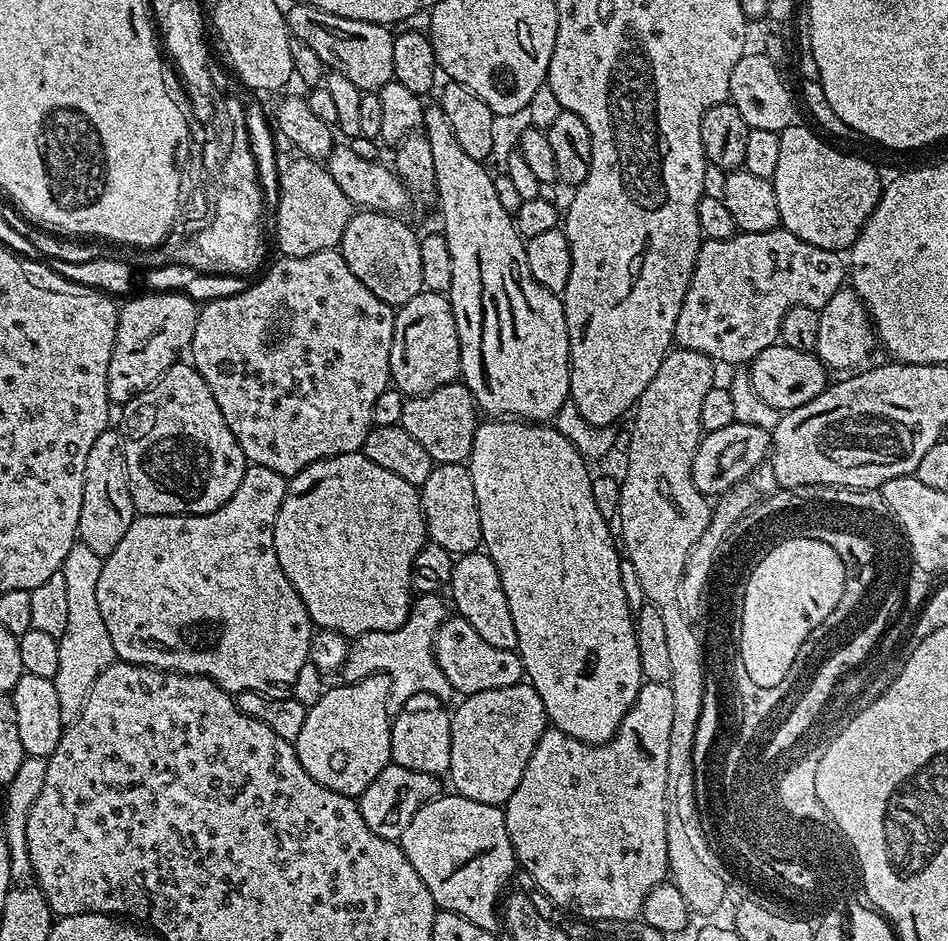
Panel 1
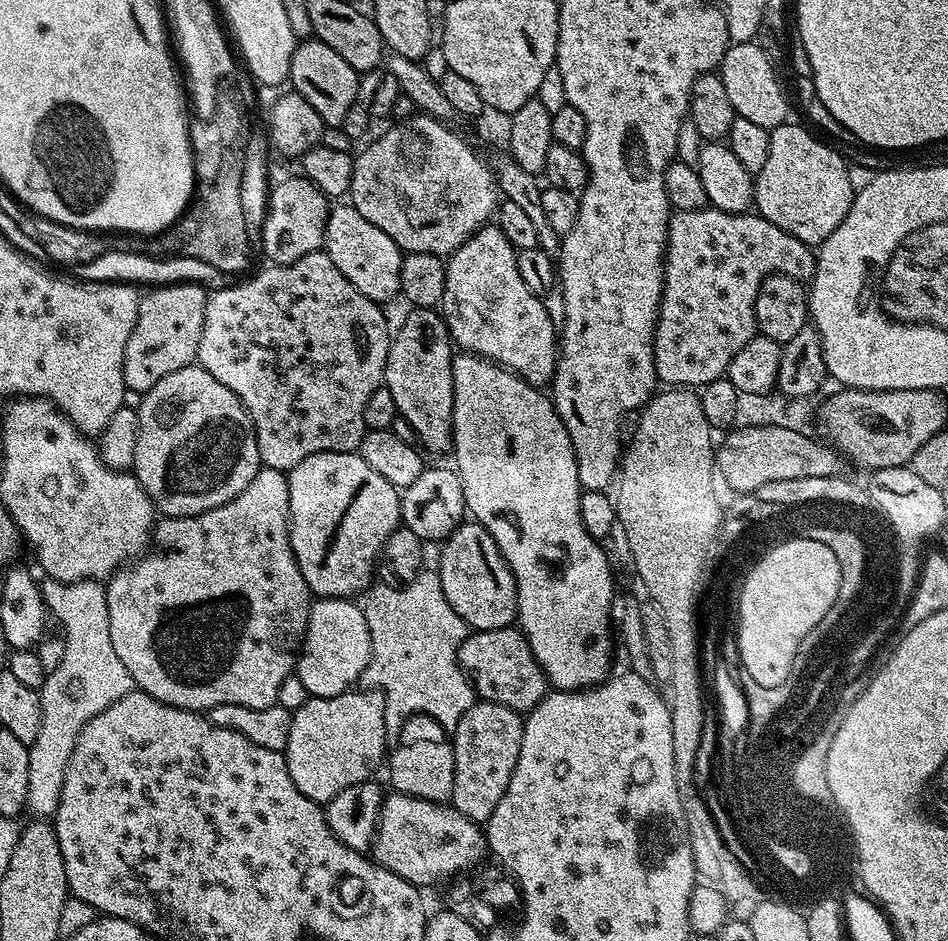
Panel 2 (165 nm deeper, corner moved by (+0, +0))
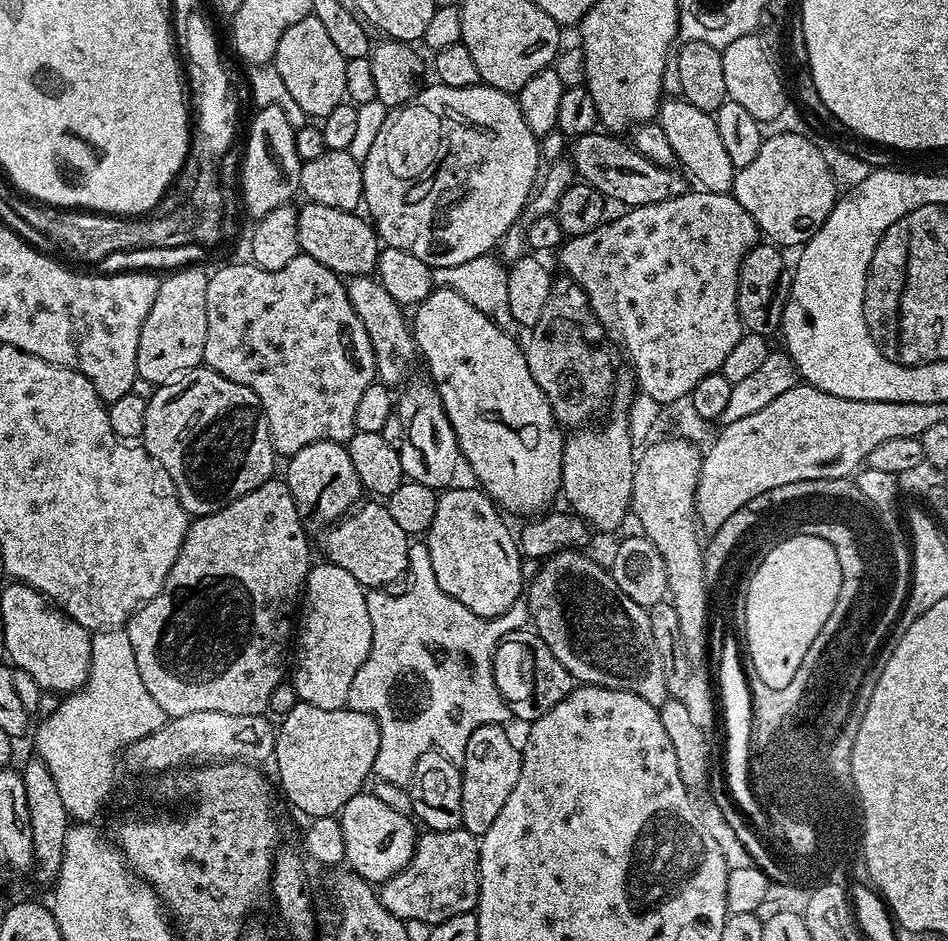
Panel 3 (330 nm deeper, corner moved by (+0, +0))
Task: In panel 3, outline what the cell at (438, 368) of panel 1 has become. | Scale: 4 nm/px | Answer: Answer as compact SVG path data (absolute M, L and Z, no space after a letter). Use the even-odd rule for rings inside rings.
M416 380L413 384L405 383L404 393L401 396L399 393L394 404L395 415L402 418L404 427L400 457L405 479L444 490L455 481L453 478L461 465L462 457L454 426L450 426L450 418L442 406L442 398L435 384L424 380Z

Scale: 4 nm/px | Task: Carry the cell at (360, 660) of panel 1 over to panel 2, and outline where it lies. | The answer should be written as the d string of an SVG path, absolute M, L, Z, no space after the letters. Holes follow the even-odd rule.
M428 571L403 586L376 582L367 589L368 601L362 607L370 626L372 657L358 684L364 690L383 692L389 701L408 700L416 692L415 711L434 718L445 730L454 730L462 714L478 700L471 680L460 668L459 650L470 629L446 602L439 571Z

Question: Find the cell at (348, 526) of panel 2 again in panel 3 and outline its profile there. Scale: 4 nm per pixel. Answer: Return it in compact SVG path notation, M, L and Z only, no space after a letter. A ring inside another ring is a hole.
M323 440L310 446L302 446L302 450L291 456L287 464L286 483L290 494L294 494L294 506L298 506L298 514L302 518L309 521L312 519L314 523L324 524L323 526L331 526L341 516L347 516L357 507L361 499L359 496L362 496L360 479L344 444Z

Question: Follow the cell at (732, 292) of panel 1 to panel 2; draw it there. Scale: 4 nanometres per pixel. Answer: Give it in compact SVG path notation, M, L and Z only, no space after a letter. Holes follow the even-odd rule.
M714 207L676 212L668 221L668 249L664 252L664 293L660 316L652 336L656 379L664 386L687 386L696 390L721 379L730 362L746 342L757 335L754 306L758 290L767 276L789 276L801 282L811 281L816 273L813 245L786 234L766 217L747 212L723 212Z

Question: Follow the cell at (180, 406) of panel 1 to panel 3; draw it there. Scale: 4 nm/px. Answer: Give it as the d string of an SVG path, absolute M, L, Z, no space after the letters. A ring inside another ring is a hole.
M207 366L191 368L174 382L157 387L146 406L142 443L174 482L178 498L192 518L222 510L222 506L242 498L242 494L250 494L250 490L273 479L272 471L278 463L258 394L238 382L230 382L230 378L222 378L222 374Z

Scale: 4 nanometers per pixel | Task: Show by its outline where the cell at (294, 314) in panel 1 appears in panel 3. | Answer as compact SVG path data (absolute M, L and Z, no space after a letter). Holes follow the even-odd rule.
M303 254L290 258L290 262L282 266L282 270L262 270L257 264L245 262L245 264L228 264L225 268L218 269L216 273L213 271L209 275L206 286L206 346L203 363L218 374L222 374L222 378L230 378L230 382L238 382L254 390L254 394L258 394L258 402L270 426L272 445L277 457L280 458L291 458L294 454L298 454L298 450L302 450L302 446L310 446L314 442L323 440L344 444L356 433L354 413L358 402L362 399L362 393L366 390L366 386L370 386L377 379L370 334L366 334L366 326L362 318L358 318L354 306L350 306L345 281L326 266L322 266L322 262Z

